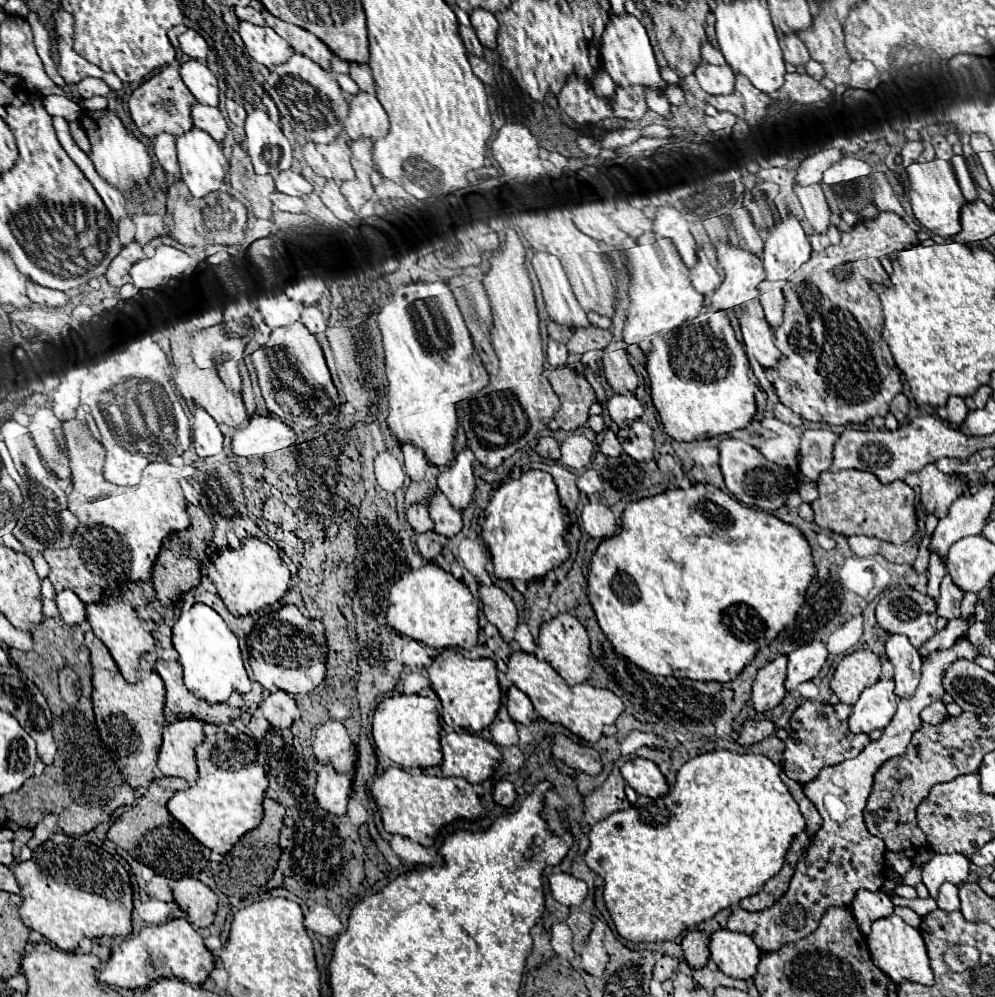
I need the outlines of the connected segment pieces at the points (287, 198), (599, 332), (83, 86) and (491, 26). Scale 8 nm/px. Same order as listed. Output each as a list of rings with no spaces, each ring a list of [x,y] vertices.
[[[274,191],[270,195],[270,201],[274,205],[274,209],[280,209],[280,211],[290,211],[290,213],[304,213],[306,211],[306,205],[300,197],[292,197],[292,195],[282,195],[280,191]]]
[[[590,325],[586,329],[574,331],[572,339],[568,341],[568,353],[570,355],[584,355],[586,351],[592,351],[592,349],[606,349],[610,341],[612,341],[610,331]]]
[[[94,77],[82,79],[74,89],[78,91],[78,95],[80,95],[82,99],[88,99],[88,97],[94,97],[94,95],[106,97],[106,95],[110,93],[110,87],[108,87],[102,79],[94,79]]]
[[[474,9],[470,13],[470,21],[472,21],[472,27],[476,31],[480,43],[486,47],[486,49],[496,49],[496,33],[498,33],[498,21],[496,17],[486,11],[486,9]]]

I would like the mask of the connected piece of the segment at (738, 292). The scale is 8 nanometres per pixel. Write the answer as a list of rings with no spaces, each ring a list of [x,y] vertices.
[[[730,243],[716,247],[718,261],[726,273],[722,285],[712,297],[714,309],[734,309],[758,297],[758,283],[764,281],[762,259]]]

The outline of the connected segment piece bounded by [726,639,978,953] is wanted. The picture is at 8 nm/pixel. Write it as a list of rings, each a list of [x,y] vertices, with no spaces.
[[[960,639],[954,647],[946,651],[938,651],[938,655],[930,655],[930,659],[924,659],[922,679],[916,695],[912,699],[900,699],[896,715],[892,723],[884,729],[882,737],[870,743],[868,747],[864,747],[858,757],[846,759],[832,767],[824,767],[816,779],[802,785],[804,795],[816,805],[818,813],[822,815],[820,831],[810,839],[806,855],[798,859],[788,891],[782,897],[778,897],[772,907],[764,911],[750,913],[744,909],[734,909],[734,913],[728,917],[728,925],[726,925],[728,931],[750,935],[762,953],[778,951],[784,943],[798,941],[810,935],[830,907],[850,905],[850,901],[860,889],[868,889],[868,891],[882,889],[886,881],[886,875],[882,871],[886,847],[882,839],[870,835],[862,817],[866,799],[870,795],[870,787],[874,783],[874,771],[878,771],[878,767],[886,759],[892,759],[906,751],[914,731],[918,731],[922,725],[920,711],[944,695],[942,671],[954,659],[964,657],[972,661],[976,655],[978,651],[974,651],[972,643],[968,639]]]

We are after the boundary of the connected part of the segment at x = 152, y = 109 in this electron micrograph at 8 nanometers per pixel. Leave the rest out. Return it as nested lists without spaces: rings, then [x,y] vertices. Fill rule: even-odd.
[[[164,67],[156,75],[152,75],[148,81],[144,81],[138,89],[132,91],[128,107],[134,123],[146,137],[156,137],[158,133],[170,133],[170,135],[182,135],[192,129],[190,119],[190,107],[194,103],[194,95],[188,91],[188,87],[182,83],[180,73],[176,67]]]

